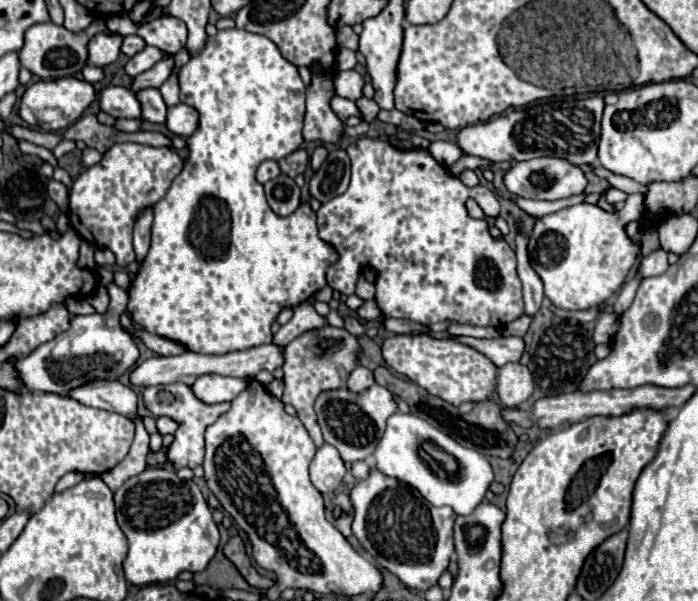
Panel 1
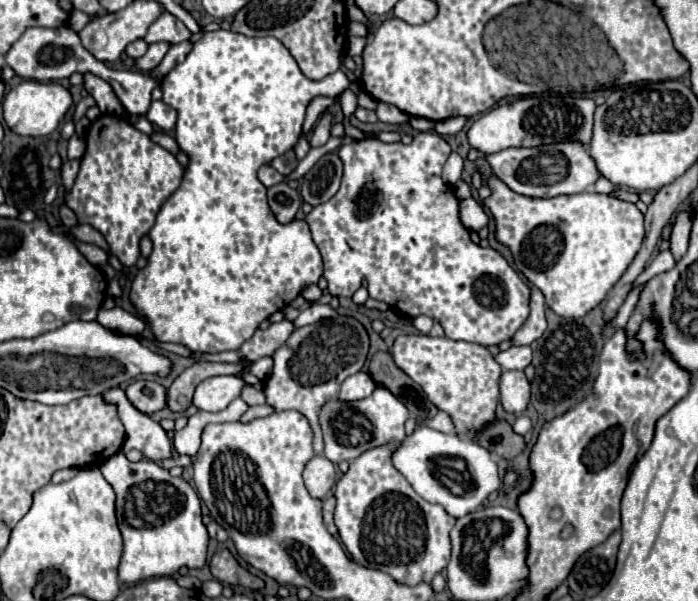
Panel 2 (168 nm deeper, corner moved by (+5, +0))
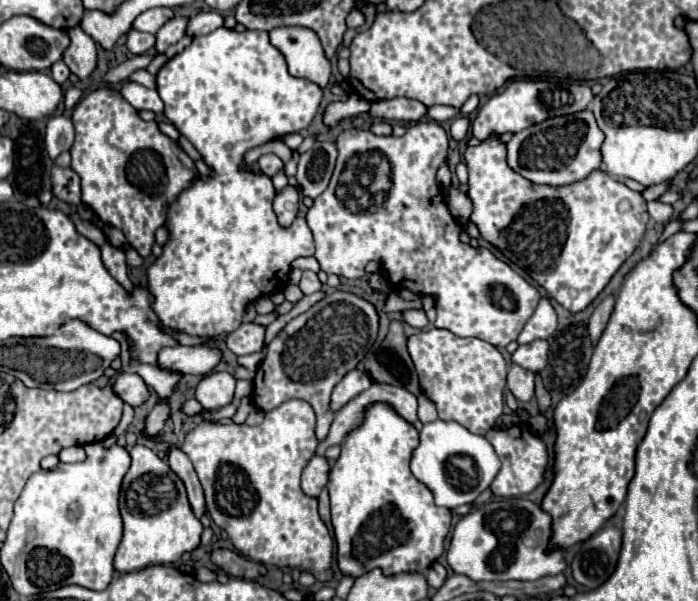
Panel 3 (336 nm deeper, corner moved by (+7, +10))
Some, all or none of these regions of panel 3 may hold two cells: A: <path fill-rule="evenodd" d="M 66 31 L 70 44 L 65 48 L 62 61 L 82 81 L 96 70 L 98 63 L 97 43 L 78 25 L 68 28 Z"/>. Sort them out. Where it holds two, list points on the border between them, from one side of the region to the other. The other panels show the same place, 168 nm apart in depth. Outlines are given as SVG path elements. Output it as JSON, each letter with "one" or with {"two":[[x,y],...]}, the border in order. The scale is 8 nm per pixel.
{"A":"one"}

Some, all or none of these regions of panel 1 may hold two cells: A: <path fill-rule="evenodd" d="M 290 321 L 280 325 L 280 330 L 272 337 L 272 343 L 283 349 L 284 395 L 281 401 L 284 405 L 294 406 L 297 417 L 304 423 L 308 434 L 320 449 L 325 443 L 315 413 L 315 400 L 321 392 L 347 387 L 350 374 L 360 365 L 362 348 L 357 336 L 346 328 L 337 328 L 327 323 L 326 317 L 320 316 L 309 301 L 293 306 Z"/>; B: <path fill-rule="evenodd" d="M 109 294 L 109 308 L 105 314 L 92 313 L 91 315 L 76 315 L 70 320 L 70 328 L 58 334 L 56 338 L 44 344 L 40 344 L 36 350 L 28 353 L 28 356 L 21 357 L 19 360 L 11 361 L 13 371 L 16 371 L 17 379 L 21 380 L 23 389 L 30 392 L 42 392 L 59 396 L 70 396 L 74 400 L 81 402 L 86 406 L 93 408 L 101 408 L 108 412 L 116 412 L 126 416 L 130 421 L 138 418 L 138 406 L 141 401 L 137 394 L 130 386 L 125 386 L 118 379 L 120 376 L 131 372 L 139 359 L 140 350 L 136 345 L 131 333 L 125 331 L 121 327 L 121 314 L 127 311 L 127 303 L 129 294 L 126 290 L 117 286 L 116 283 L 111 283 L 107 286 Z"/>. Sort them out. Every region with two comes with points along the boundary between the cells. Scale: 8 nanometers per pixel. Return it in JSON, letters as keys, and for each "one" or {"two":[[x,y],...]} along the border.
{"A":{"two":[[327,323],[300,333],[282,348]]},"B":{"two":[[117,381],[90,382],[84,386],[76,387],[69,395]]}}

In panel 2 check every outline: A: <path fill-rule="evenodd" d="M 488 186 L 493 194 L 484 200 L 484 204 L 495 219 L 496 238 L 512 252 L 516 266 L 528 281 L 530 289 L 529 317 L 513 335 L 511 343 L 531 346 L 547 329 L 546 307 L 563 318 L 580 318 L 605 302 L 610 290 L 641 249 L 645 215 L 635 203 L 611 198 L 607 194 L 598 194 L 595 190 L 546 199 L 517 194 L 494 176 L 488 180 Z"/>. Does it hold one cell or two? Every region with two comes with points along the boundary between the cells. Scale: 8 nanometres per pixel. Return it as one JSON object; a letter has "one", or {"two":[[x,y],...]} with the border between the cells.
{"A":{"two":[[528,283],[530,282],[539,290],[546,306]]}}

